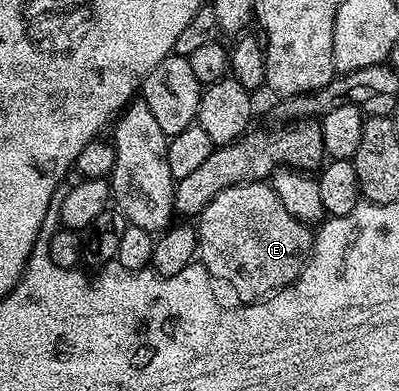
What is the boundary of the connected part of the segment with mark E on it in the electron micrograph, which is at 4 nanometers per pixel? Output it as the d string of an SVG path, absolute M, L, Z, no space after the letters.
M250 181L248 183L236 183L234 187L223 189L201 210L196 220L197 250L200 255L199 262L204 267L213 267L218 273L227 273L231 277L237 290L247 298L261 299L265 294L285 285L294 275L297 269L302 268L313 253L314 232L310 224L292 217L280 217L265 215L265 211L283 212L283 201L273 192L272 186L265 181Z

